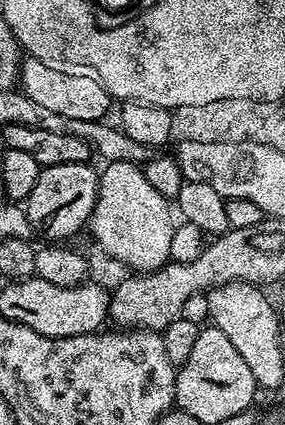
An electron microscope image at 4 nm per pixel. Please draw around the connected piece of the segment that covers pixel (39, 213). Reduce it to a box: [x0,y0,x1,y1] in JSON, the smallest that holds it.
[25,162,99,240]

